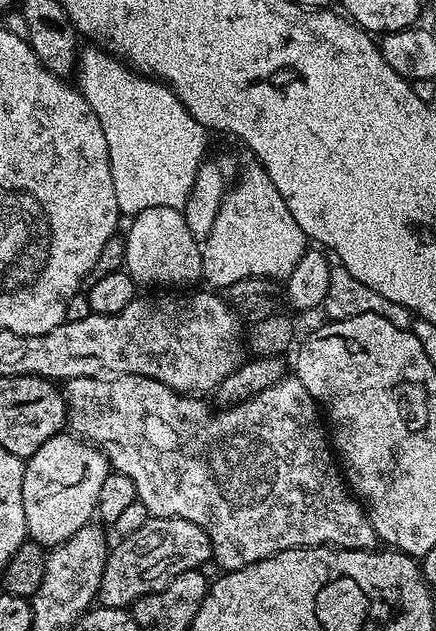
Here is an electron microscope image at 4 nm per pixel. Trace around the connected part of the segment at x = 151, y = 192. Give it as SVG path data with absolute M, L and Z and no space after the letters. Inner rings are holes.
M102 48L84 49L77 63L77 88L89 100L89 108L97 112L101 120L101 132L105 132L105 144L109 148L109 168L113 172L113 192L117 192L119 213L134 216L145 212L145 208L173 208L182 210L193 180L199 171L199 165L205 161L209 131L181 104L181 100L171 87L148 75L131 69L126 62Z

